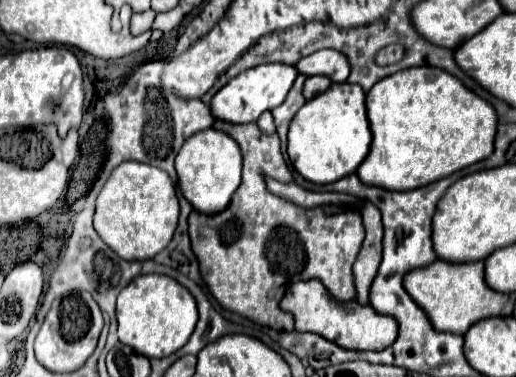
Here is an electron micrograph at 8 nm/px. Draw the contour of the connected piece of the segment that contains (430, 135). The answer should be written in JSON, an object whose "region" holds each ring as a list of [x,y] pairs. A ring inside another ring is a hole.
{"region":[[[414,67],[378,81],[366,95],[366,109],[372,129],[372,147],[356,171],[360,181],[366,185],[378,185],[392,191],[418,189],[494,153],[494,133],[498,131],[498,115],[494,105],[444,69]]]}

